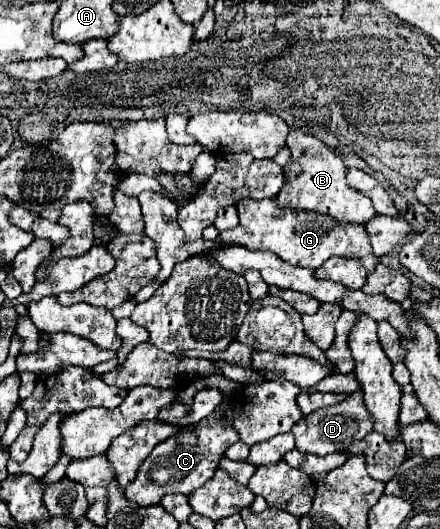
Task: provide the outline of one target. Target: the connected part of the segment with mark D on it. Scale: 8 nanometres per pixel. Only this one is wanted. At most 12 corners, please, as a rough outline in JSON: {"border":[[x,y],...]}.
{"border":[[361,391],[303,417],[297,449],[345,451],[373,431]]}

